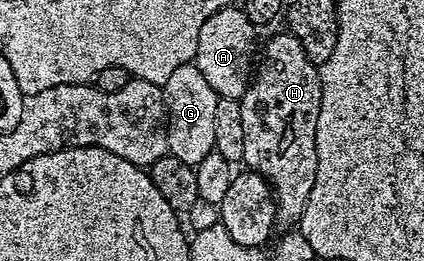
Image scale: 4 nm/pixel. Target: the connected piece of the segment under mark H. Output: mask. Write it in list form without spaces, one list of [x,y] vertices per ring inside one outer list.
[[[289,33],[283,35],[274,35],[266,43],[266,48],[261,48],[260,59],[262,55],[262,64],[257,64],[256,70],[253,72],[249,87],[242,94],[240,100],[240,117],[244,120],[244,157],[242,163],[249,170],[254,171],[257,175],[266,178],[266,182],[270,184],[274,191],[274,204],[278,210],[277,226],[282,229],[290,229],[295,225],[301,224],[302,214],[304,213],[304,205],[308,205],[308,196],[312,194],[312,185],[316,185],[316,121],[320,117],[320,97],[322,96],[322,82],[318,76],[319,68],[310,60],[308,53],[304,53],[304,45],[300,45],[300,41],[296,41],[296,37]]]

